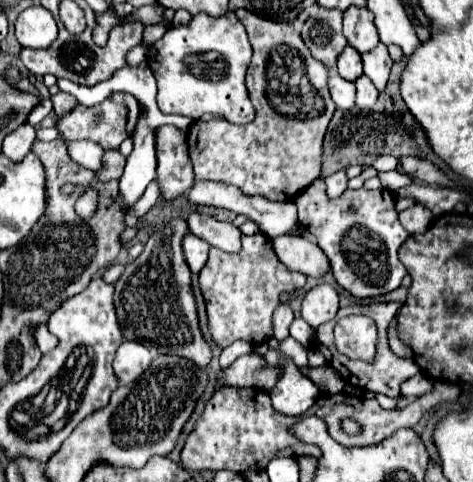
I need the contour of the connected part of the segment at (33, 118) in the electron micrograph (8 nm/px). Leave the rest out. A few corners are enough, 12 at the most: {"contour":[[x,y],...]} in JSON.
{"contour":[[50,99],[42,100],[31,111],[28,122],[34,127],[53,110]]}

